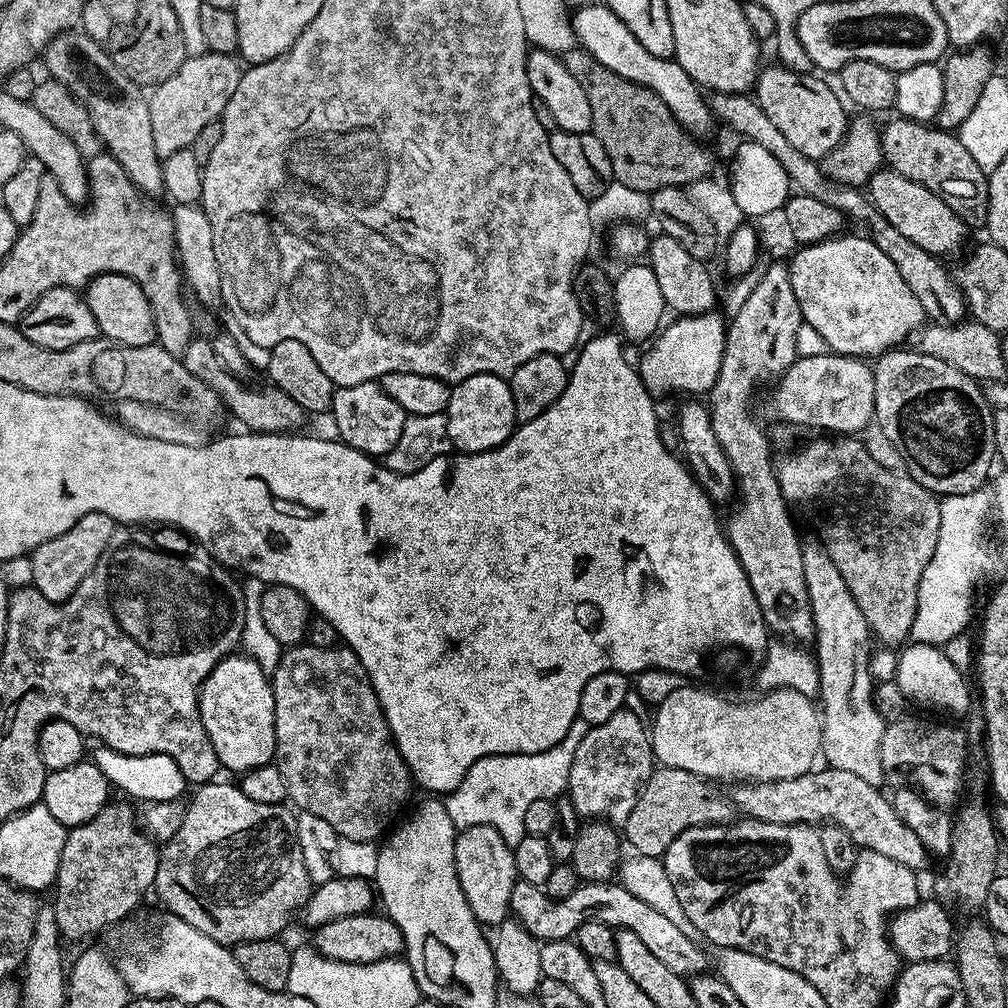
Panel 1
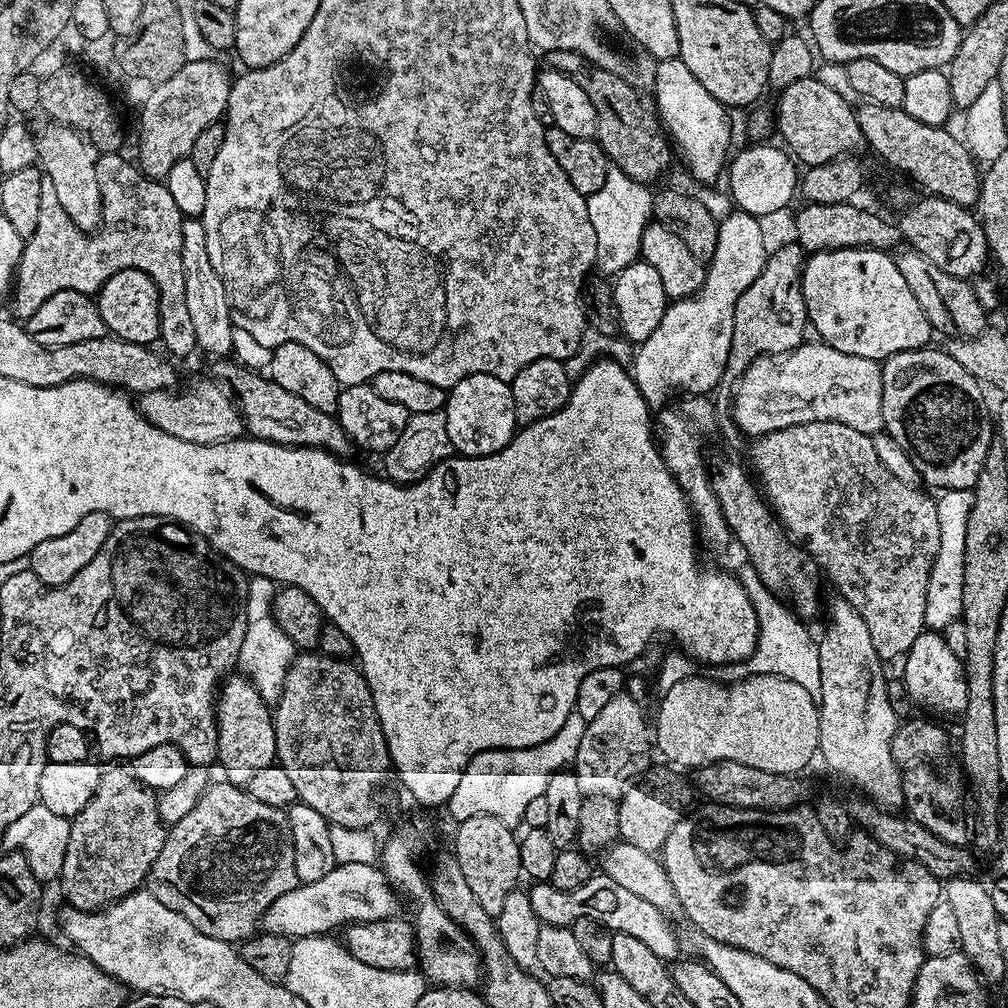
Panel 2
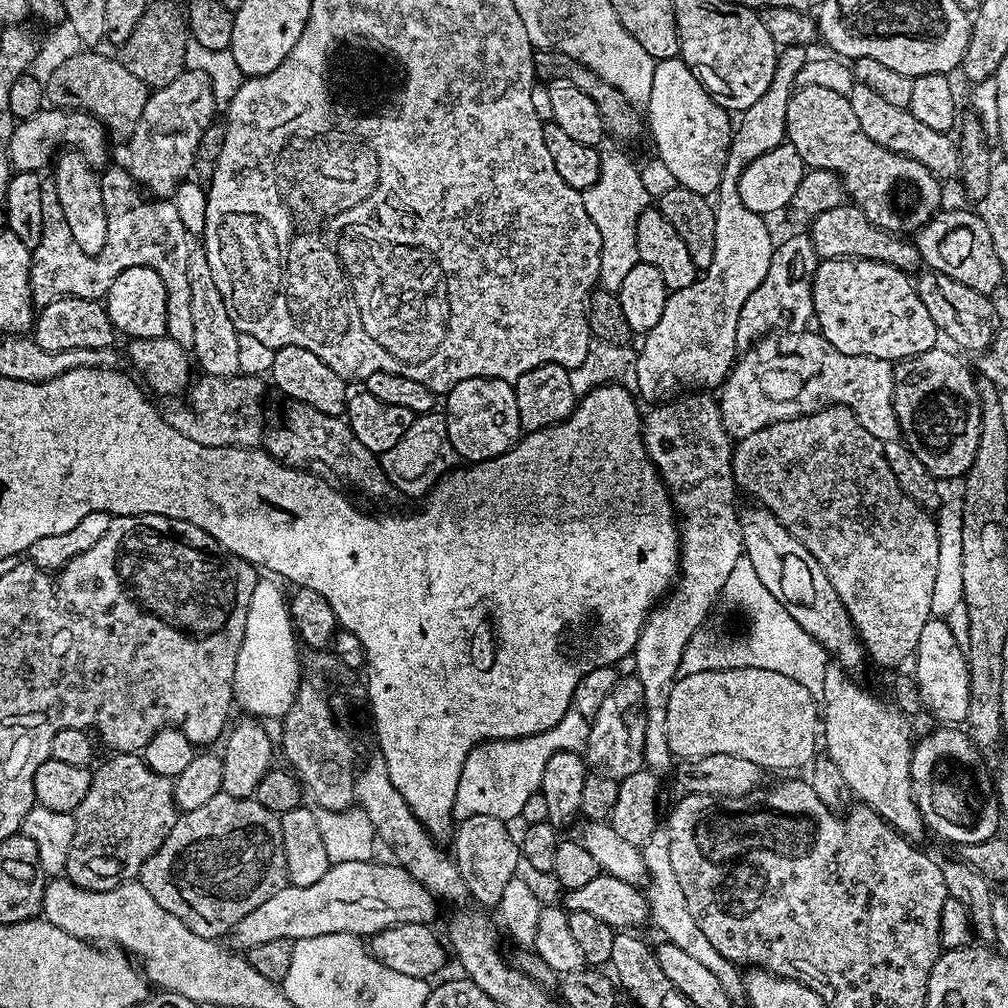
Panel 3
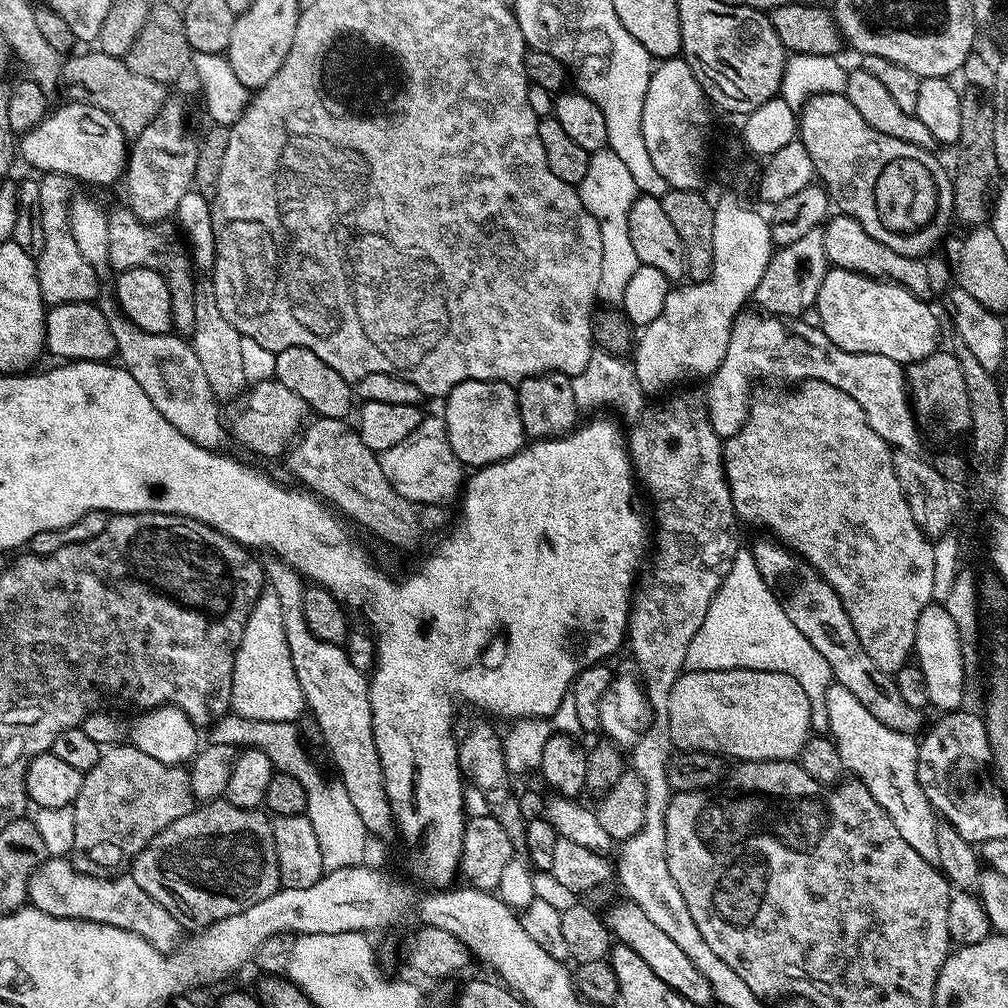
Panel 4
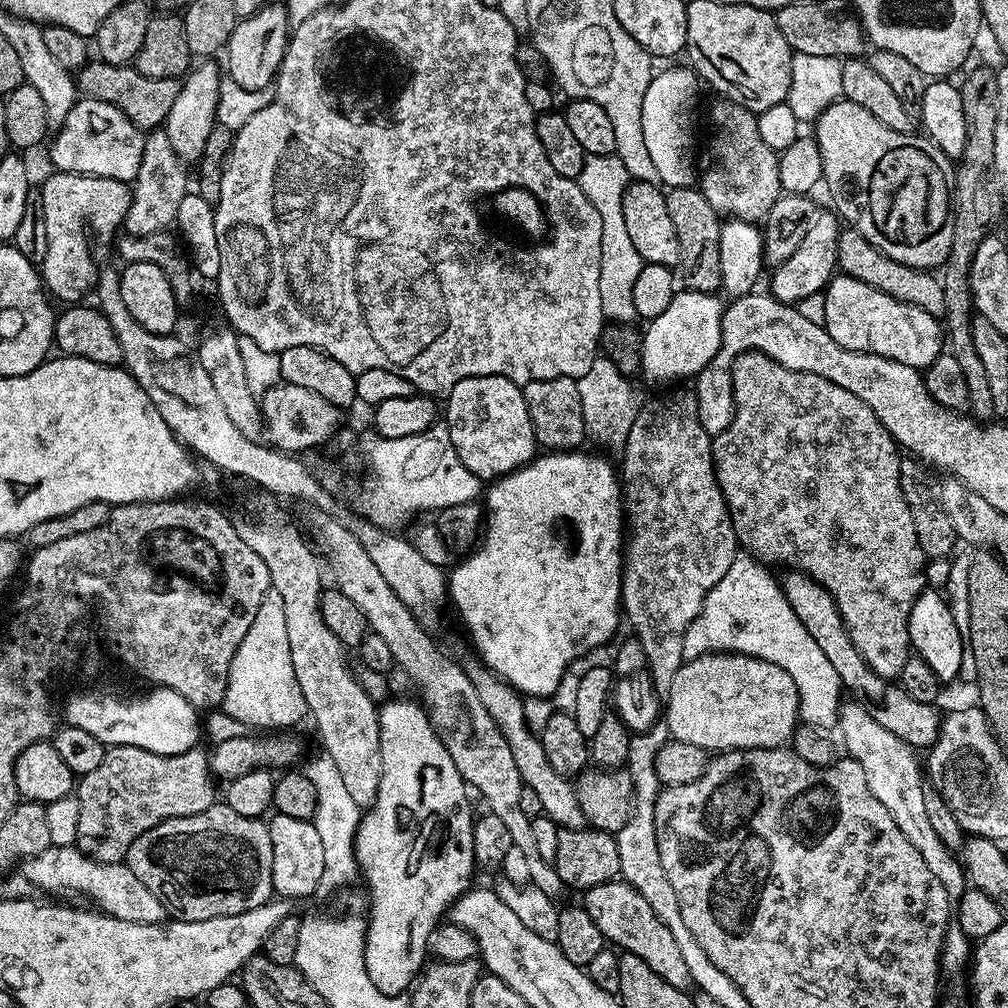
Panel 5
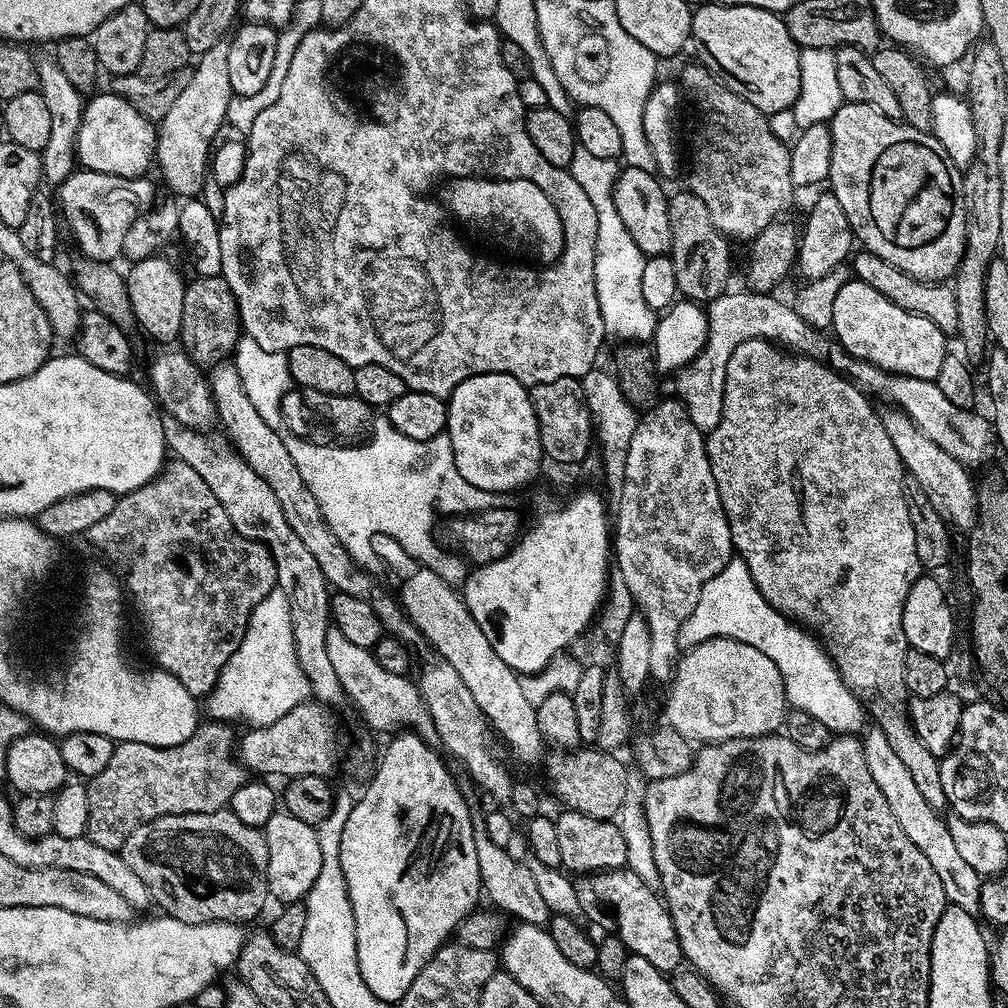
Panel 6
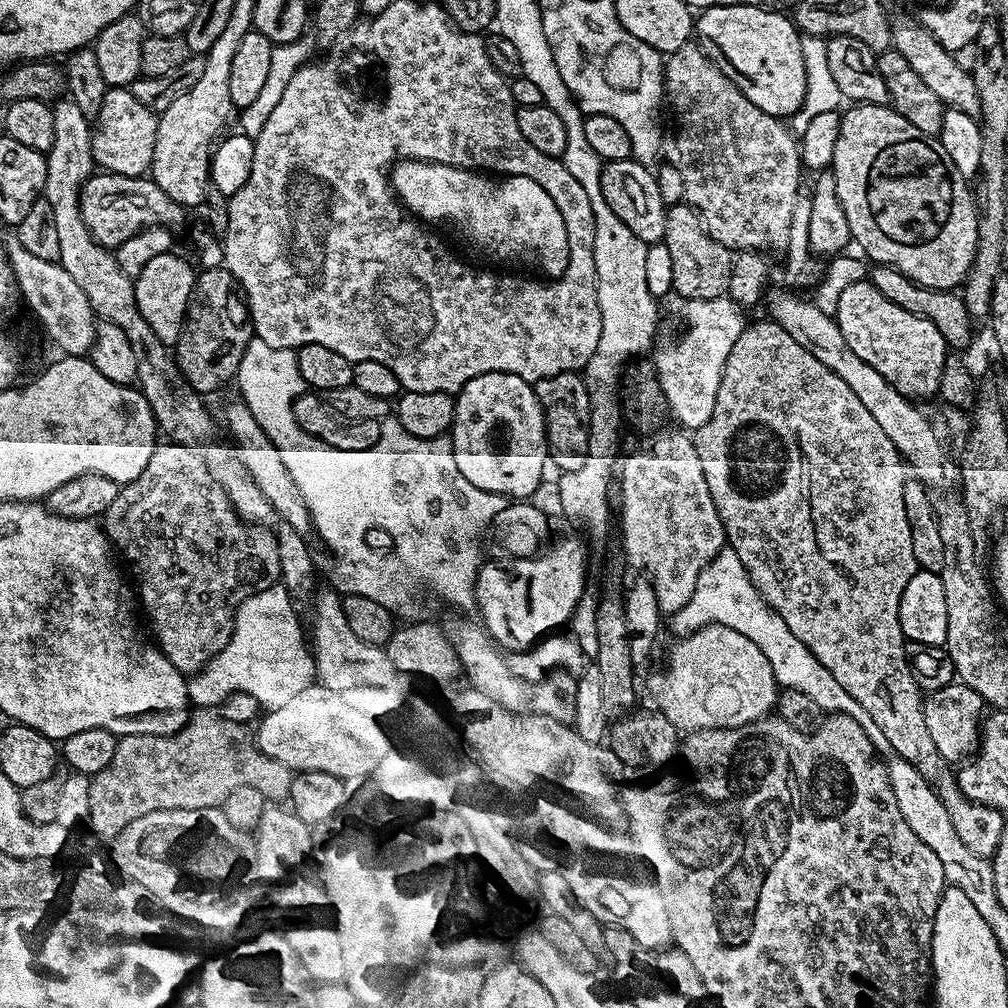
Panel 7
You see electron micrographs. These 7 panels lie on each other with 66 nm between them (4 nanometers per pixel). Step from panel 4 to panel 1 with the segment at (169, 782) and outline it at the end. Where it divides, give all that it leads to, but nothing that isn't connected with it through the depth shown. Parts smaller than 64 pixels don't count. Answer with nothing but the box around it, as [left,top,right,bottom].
[54,802,161,941]

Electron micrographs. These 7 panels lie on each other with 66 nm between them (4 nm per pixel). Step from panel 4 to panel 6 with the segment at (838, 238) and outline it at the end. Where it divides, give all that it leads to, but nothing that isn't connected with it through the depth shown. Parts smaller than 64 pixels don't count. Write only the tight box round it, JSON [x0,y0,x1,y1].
[851,250,958,337]

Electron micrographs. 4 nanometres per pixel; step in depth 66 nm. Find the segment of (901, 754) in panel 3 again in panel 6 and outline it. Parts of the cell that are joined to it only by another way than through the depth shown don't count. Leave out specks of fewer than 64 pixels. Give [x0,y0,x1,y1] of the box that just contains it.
[862,726,982,910]

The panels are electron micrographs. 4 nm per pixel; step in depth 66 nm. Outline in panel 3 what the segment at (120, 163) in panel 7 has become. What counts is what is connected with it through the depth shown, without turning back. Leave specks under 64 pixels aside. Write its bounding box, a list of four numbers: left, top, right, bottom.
[8,106,110,172]

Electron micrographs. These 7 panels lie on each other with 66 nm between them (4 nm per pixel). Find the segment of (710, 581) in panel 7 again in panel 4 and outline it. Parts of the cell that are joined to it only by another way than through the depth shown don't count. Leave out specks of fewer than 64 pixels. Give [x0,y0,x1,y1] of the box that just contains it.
[684,546,834,732]

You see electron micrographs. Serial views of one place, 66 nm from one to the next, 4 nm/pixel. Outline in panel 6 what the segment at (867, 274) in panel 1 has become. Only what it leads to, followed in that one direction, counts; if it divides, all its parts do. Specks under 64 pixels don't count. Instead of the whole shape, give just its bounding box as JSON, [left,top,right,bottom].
[830,278,949,381]

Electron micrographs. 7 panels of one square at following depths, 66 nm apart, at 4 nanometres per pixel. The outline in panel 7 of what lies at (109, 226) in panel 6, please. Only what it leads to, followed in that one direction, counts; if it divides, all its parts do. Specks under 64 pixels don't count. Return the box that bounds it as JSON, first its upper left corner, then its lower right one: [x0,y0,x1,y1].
[80,170,186,250]

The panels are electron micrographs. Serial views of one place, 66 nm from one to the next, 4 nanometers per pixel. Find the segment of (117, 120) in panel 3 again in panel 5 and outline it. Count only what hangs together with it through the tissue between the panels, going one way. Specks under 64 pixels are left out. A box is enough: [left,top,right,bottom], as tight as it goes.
[75,62,181,130]

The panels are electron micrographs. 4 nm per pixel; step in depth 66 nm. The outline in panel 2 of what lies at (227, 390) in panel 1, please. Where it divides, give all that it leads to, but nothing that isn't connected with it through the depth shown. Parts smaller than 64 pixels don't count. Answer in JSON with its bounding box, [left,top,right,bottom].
[211,358,352,458]

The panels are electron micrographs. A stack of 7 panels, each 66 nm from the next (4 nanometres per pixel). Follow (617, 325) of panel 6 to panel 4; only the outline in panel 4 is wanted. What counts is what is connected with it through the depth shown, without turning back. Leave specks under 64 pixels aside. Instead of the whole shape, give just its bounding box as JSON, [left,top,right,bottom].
[578,147,641,306]

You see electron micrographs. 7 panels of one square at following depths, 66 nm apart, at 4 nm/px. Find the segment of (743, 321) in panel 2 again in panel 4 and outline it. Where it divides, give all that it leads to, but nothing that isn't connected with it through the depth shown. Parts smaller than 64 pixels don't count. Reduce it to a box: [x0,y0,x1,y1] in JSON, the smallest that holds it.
[751,229,829,318]

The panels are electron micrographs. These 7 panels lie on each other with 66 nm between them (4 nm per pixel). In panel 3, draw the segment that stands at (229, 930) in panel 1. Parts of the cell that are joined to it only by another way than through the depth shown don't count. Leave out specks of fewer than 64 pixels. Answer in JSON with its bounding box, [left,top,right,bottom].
[138,790,289,941]

